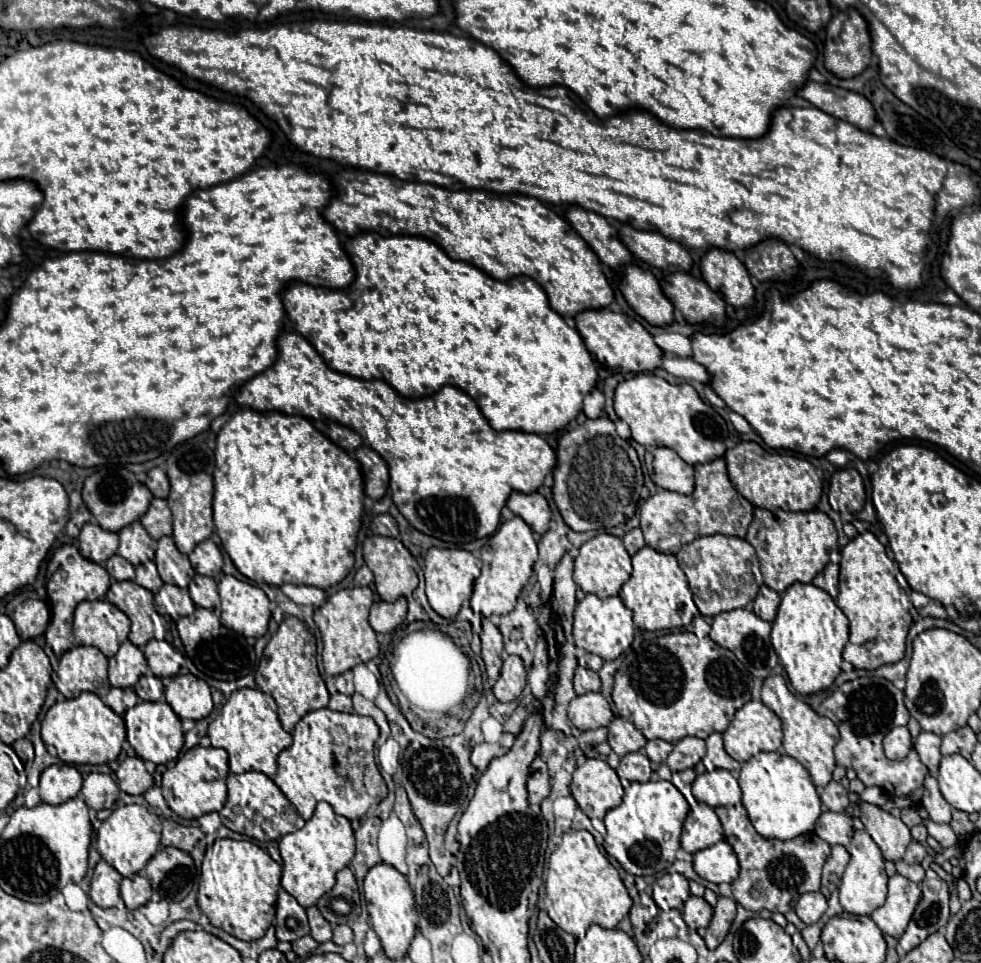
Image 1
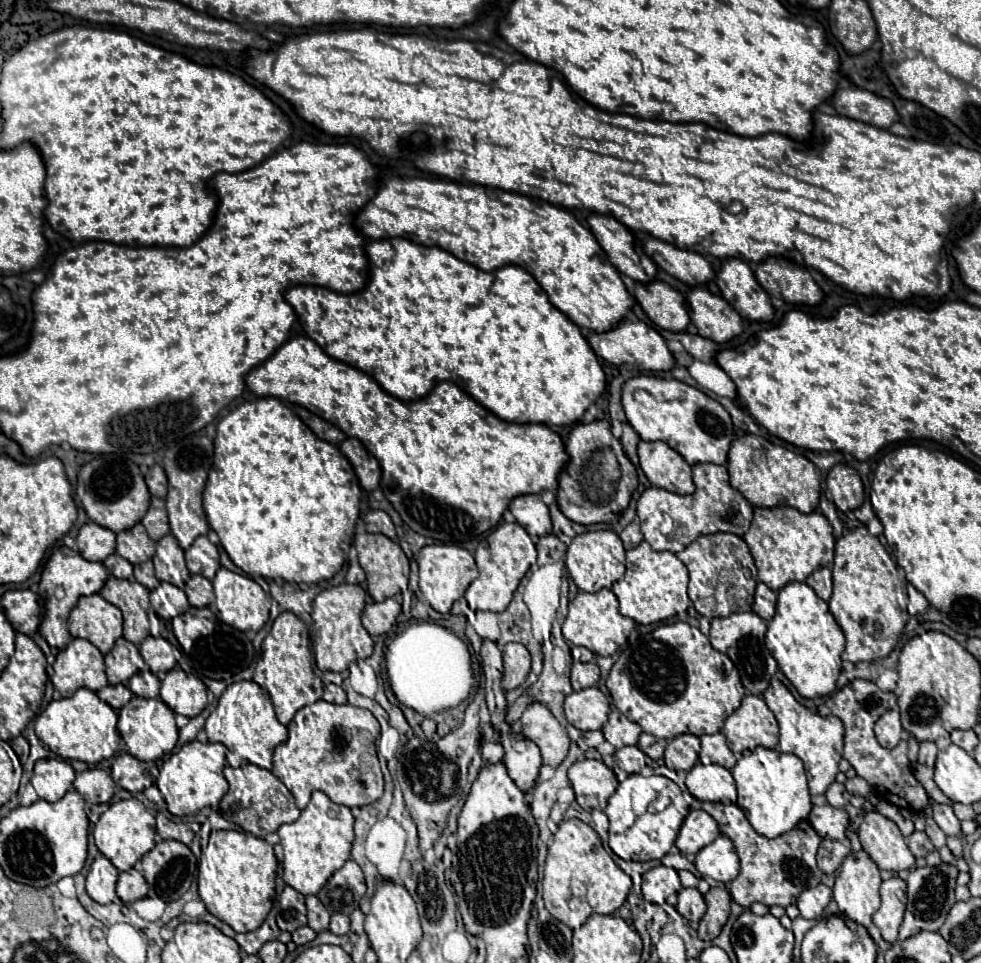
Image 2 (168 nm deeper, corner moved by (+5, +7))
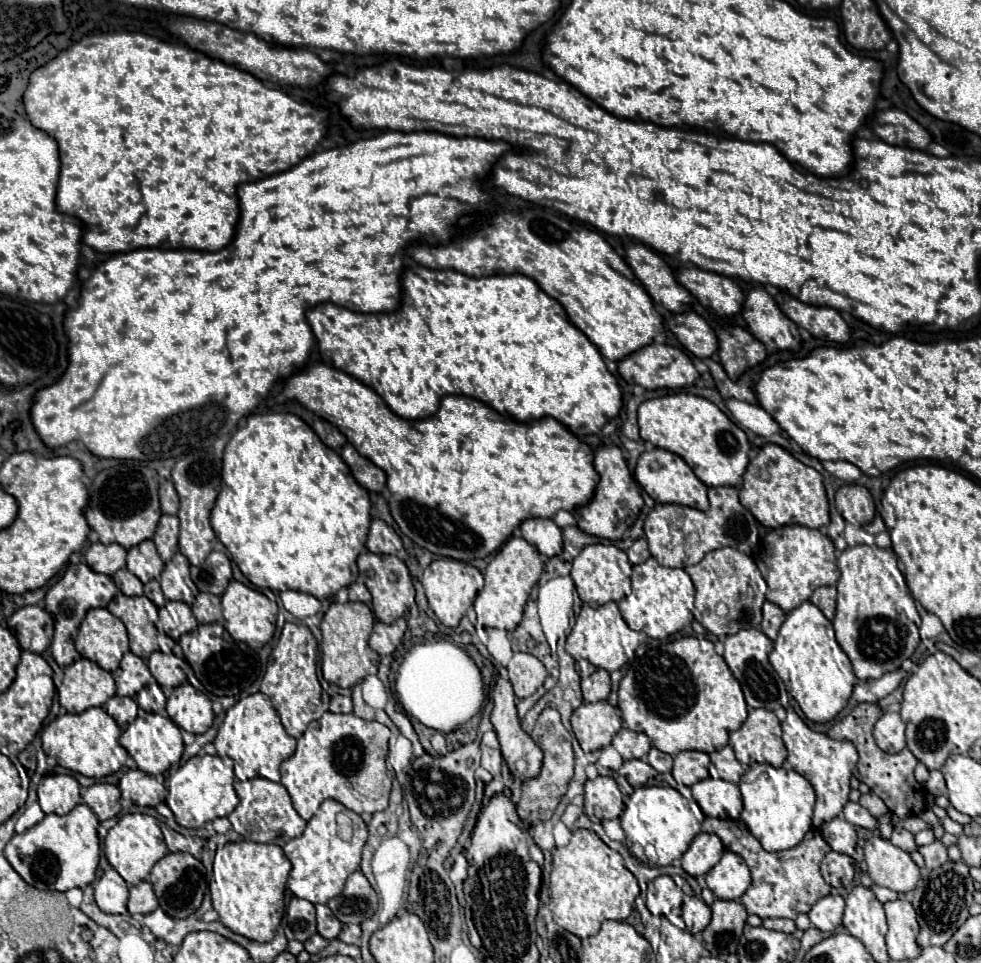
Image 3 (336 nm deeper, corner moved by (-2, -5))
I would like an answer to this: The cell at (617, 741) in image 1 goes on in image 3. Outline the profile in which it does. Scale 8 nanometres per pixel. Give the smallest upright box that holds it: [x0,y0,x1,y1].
[612,728,650,760]

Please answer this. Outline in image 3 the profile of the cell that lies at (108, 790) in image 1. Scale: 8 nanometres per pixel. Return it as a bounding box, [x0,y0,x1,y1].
[82,782,120,820]

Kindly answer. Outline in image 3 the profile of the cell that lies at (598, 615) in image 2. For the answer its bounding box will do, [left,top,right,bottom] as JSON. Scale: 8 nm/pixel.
[566,602,641,672]

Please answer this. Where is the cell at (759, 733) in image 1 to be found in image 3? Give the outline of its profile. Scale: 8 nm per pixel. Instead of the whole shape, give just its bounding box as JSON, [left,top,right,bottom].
[730,708,786,766]

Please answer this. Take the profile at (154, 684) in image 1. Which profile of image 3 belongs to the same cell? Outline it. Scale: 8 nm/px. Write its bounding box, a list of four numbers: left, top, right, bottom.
[136,672,167,712]

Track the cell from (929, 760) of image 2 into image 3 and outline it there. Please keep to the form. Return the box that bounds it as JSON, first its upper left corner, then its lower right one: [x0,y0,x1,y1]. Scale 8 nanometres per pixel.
[926,770,946,794]

